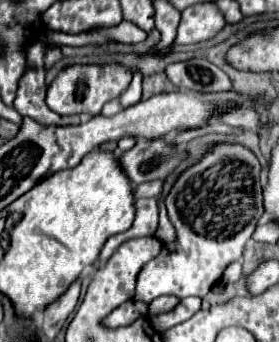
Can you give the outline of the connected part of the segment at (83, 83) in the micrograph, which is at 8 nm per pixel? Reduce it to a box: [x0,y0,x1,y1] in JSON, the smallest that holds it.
[47,63,131,115]

